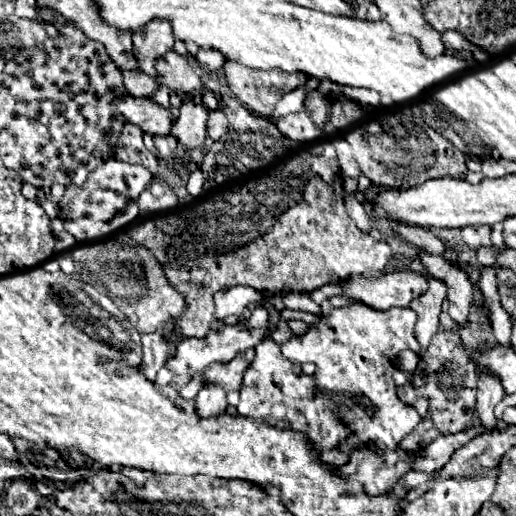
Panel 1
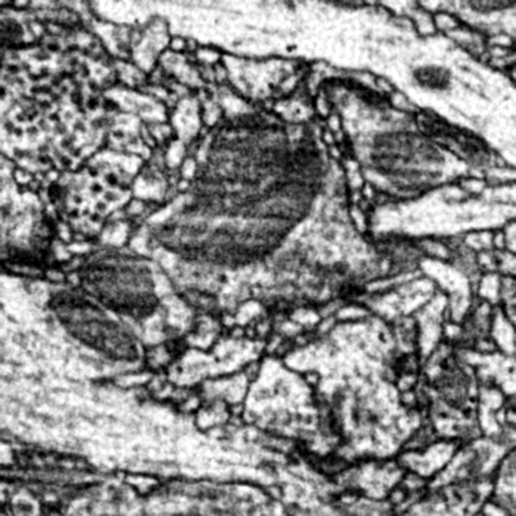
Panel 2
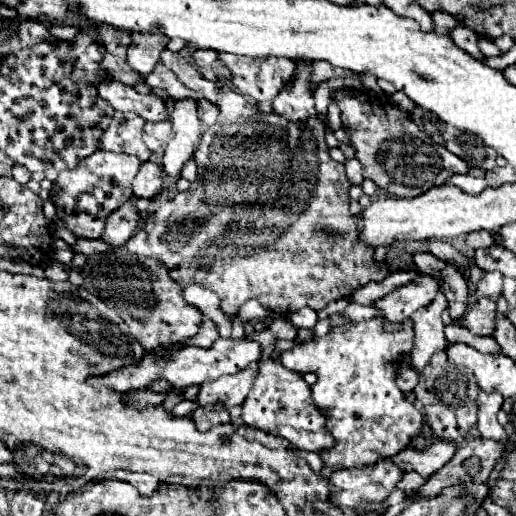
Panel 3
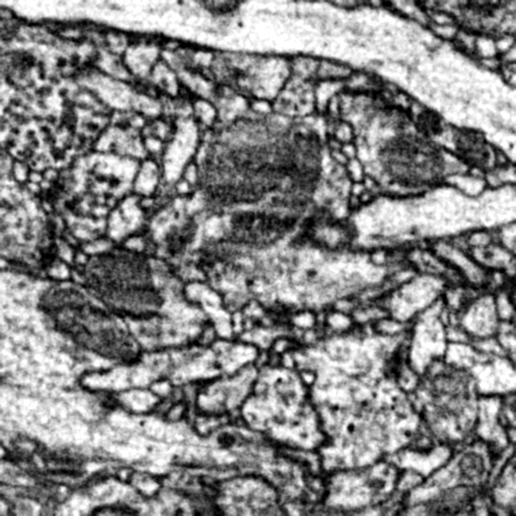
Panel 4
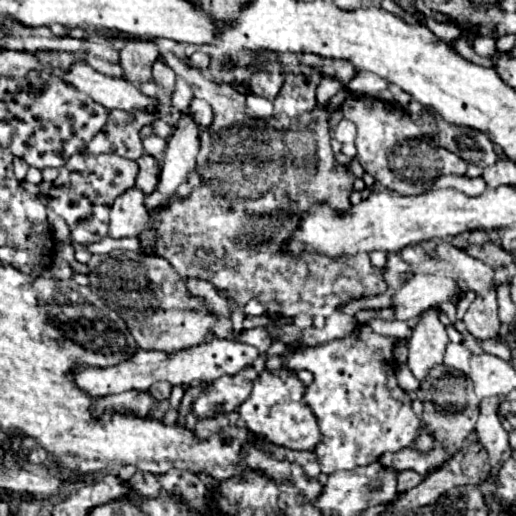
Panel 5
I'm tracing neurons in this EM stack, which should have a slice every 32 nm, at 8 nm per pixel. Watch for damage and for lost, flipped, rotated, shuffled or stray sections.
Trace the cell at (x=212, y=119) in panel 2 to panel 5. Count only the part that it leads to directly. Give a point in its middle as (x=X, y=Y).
(x=201, y=111)

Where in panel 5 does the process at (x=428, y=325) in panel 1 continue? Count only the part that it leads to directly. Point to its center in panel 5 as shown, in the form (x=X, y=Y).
(x=427, y=345)

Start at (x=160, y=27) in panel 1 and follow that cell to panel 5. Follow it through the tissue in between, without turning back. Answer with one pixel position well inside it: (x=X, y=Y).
(x=136, y=61)

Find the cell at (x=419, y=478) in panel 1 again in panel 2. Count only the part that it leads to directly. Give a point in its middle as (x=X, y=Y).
(x=411, y=482)

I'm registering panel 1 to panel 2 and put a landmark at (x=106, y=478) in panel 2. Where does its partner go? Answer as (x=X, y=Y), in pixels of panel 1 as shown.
(x=103, y=471)

